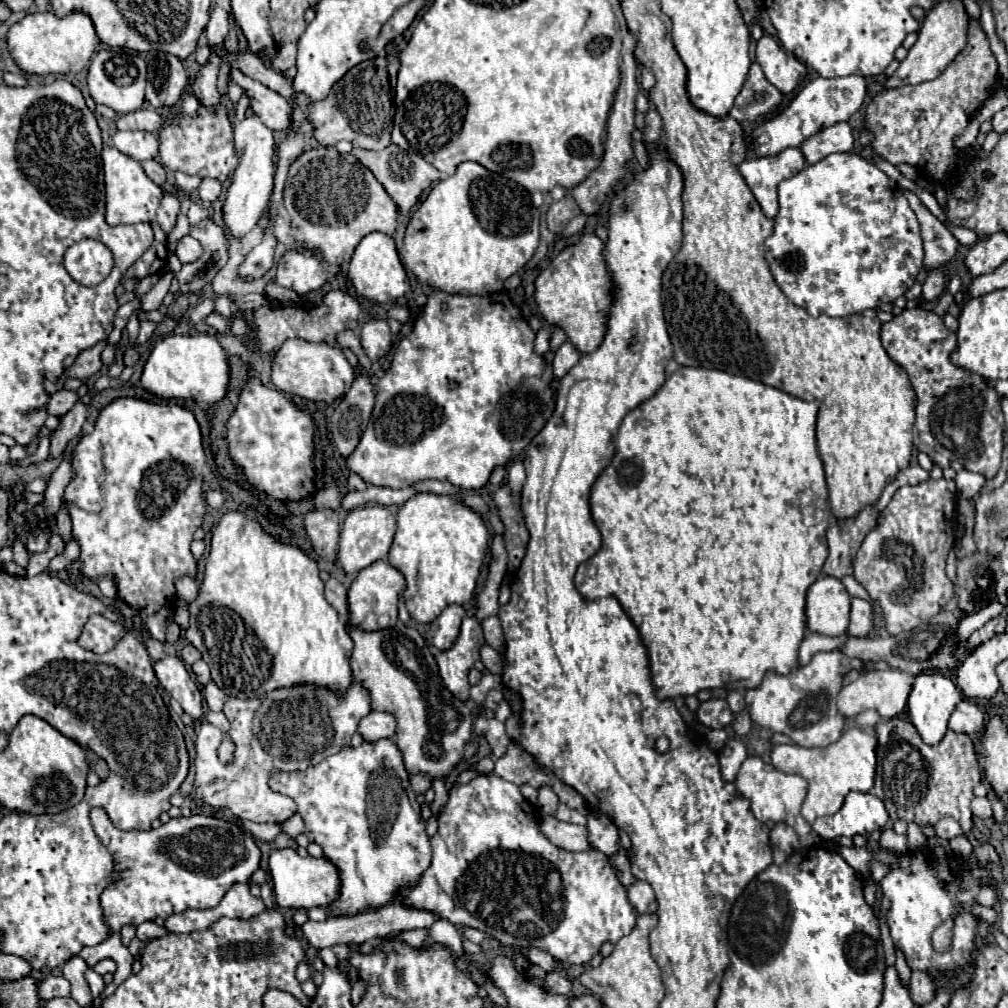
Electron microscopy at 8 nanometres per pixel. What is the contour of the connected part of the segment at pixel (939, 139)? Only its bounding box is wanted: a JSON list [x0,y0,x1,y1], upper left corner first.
[866,20,998,182]

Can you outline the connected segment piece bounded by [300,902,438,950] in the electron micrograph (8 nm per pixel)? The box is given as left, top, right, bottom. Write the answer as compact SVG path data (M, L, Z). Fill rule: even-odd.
M390 902L386 906L380 908L370 908L364 910L362 914L354 914L350 918L328 918L324 922L314 922L308 920L306 924L302 924L302 936L309 945L313 945L316 949L331 948L336 944L362 944L370 938L386 938L392 934L398 934L402 930L414 930L414 928L428 928L434 920L438 920L436 914L432 912L424 912L424 910L414 910L404 906L402 902Z

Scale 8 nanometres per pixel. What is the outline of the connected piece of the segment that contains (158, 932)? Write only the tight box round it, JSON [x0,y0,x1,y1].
[136,922,168,942]

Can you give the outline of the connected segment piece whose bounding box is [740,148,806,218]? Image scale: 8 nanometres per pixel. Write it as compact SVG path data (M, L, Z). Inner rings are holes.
M786 148L776 156L764 156L754 160L744 160L740 164L740 172L750 186L754 198L762 206L768 218L778 214L778 182L792 178L806 166L804 154L800 148Z

